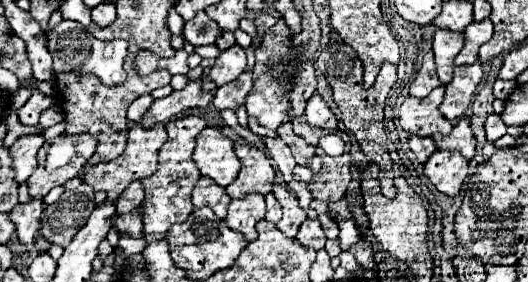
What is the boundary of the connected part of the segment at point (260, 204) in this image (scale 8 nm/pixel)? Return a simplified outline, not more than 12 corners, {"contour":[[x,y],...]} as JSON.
{"contour":[[264,197],[232,199],[226,223],[246,241],[256,239],[256,223],[266,215]]}

